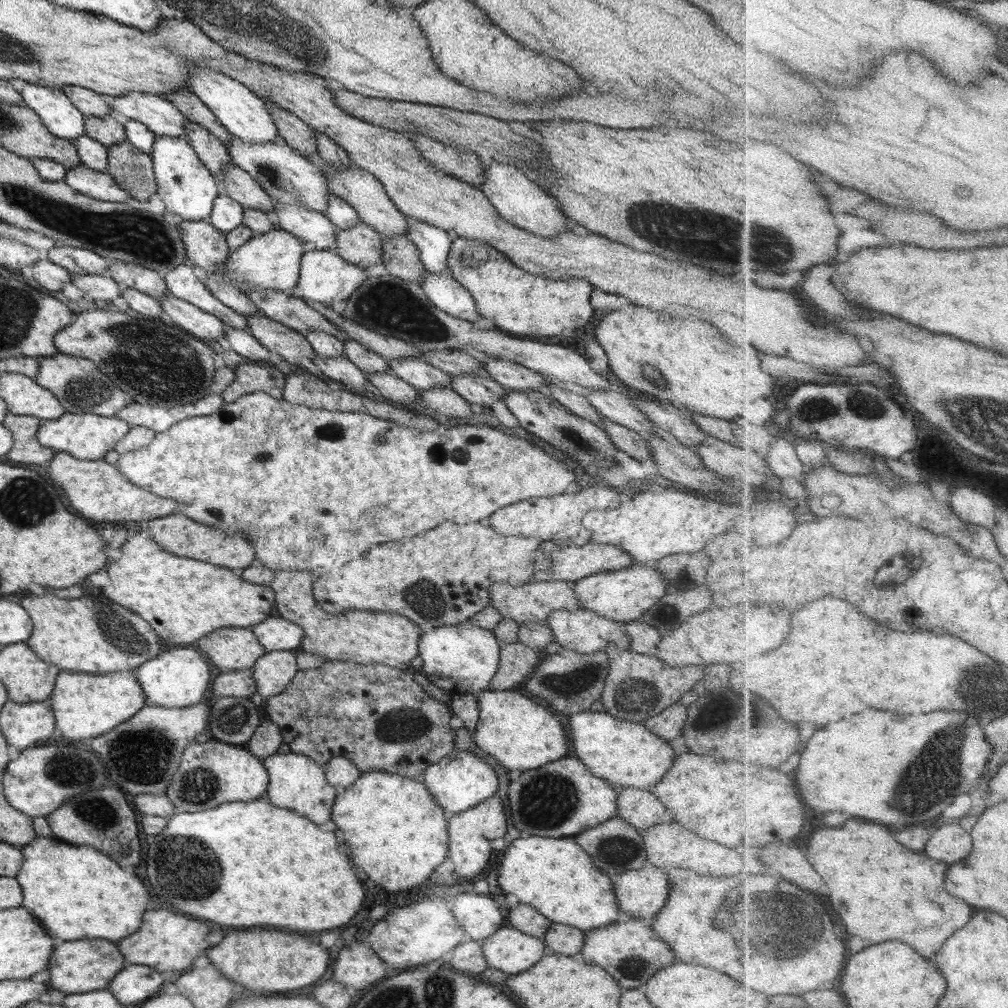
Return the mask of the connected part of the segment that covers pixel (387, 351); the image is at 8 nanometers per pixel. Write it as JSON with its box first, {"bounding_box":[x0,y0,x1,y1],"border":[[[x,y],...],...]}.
{"bounding_box":[305,299,424,361],"border":[[[310,299],[305,301],[308,306],[312,306],[312,308],[321,312],[322,316],[328,318],[336,328],[348,334],[348,339],[358,342],[362,347],[370,350],[372,353],[379,354],[387,361],[406,357],[422,358],[422,355],[424,355],[424,352],[414,346],[414,344],[362,327],[362,325],[355,323],[352,319],[334,312],[332,308],[326,308],[326,305],[322,303],[310,302]]]}

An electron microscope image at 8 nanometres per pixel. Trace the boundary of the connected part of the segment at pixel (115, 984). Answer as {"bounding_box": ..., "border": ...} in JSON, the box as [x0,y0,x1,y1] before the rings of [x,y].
{"bounding_box":[107,964,164,1004],"border":[[[127,964],[112,978],[107,989],[122,1004],[134,1004],[156,996],[162,982],[164,978],[160,971],[143,964]]]}

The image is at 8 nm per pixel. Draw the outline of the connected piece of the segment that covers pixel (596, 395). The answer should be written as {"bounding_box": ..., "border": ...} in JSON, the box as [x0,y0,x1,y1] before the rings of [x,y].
{"bounding_box":[584,389,673,441],"border":[[[589,389],[584,390],[584,396],[598,409],[602,417],[628,427],[646,440],[650,435],[658,435],[667,441],[673,439],[671,433],[658,428],[652,420],[648,420],[648,416],[640,412],[624,392]]]}

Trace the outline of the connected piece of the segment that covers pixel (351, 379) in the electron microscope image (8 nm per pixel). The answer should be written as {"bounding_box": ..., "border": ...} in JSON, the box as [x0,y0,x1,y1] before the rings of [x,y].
{"bounding_box":[313,353,370,394],"border":[[[316,353],[313,362],[331,380],[346,384],[354,393],[367,394],[366,381],[370,381],[367,374],[346,357],[326,357]]]}

